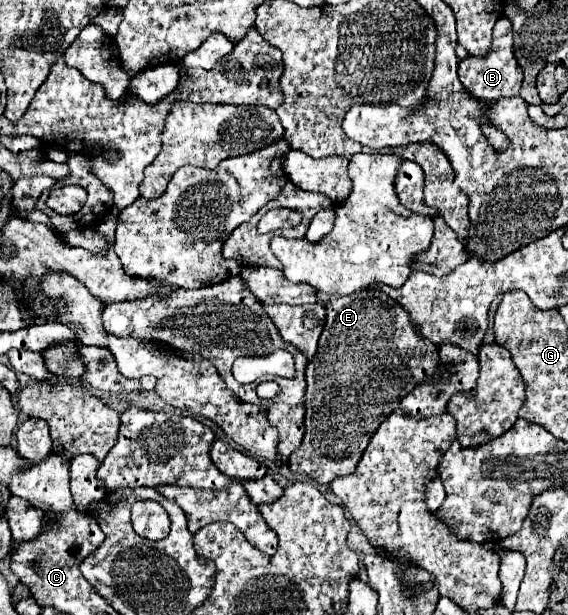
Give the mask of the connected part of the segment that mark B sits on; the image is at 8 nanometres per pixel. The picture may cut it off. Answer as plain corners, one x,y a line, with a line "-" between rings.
501,17
493,29
493,47
487,57
467,57
459,61
459,81
463,83
469,97
483,101
487,105
497,103
503,97
517,97
523,81
521,67
513,55
513,29
507,17

